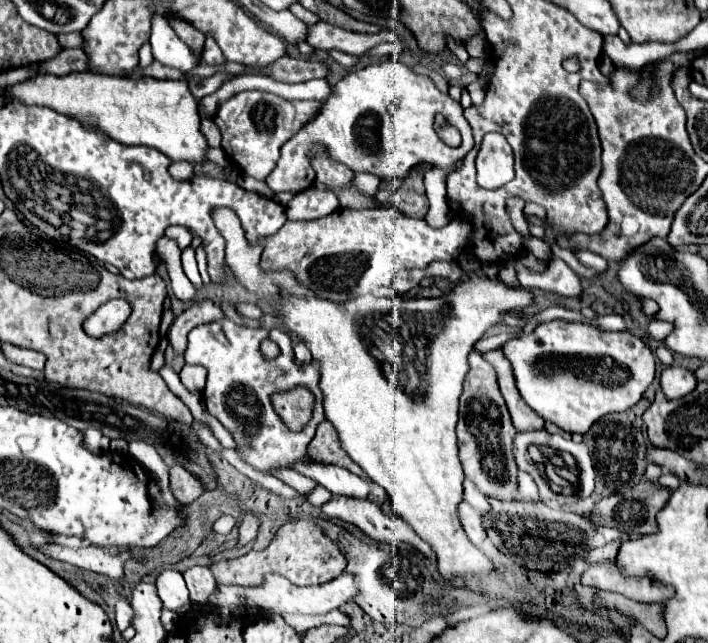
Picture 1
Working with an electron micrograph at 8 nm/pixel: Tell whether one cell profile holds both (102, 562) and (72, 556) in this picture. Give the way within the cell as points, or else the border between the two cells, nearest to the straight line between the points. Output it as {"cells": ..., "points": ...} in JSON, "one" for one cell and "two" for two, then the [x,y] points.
{"cells":"one","points":[[103,560]]}

